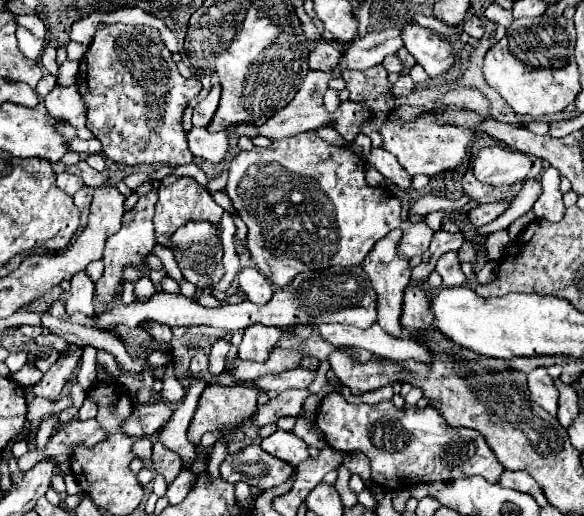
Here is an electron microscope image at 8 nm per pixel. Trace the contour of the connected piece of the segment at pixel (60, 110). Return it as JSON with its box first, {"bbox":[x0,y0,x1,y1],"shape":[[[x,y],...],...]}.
{"bbox":[44,86,92,139],"shape":[[[56,86],[46,98],[44,104],[50,112],[50,116],[66,118],[72,126],[76,126],[77,137],[90,139],[92,132],[86,128],[86,104],[78,92],[76,86]]]}

